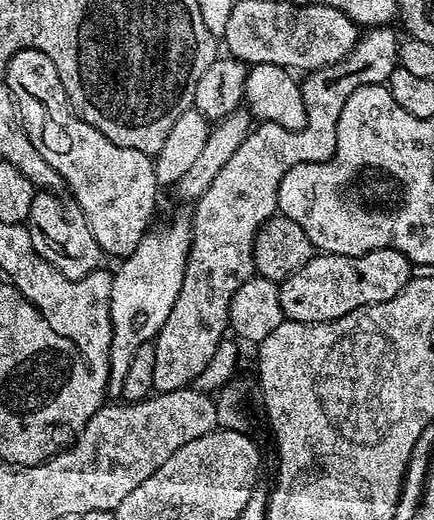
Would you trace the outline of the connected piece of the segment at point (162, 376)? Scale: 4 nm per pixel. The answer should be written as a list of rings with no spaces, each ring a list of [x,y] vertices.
[[[372,27],[369,28],[367,31],[361,32],[360,39],[357,41],[356,46],[350,51],[350,55],[346,55],[343,61],[339,61],[338,63],[334,63],[333,65],[327,65],[326,67],[322,67],[321,69],[314,69],[311,70],[307,74],[308,78],[303,78],[300,81],[300,94],[302,95],[302,103],[306,107],[306,123],[301,129],[287,129],[286,127],[282,127],[278,123],[270,123],[269,121],[257,124],[255,128],[251,130],[251,133],[248,134],[248,138],[242,143],[240,147],[238,147],[238,151],[235,151],[234,155],[231,156],[229,160],[227,160],[226,165],[222,167],[222,171],[215,176],[214,181],[210,183],[210,187],[208,187],[204,194],[201,197],[197,198],[194,201],[194,207],[196,210],[193,211],[192,217],[190,216],[190,224],[192,227],[192,246],[190,247],[190,251],[188,252],[188,262],[186,263],[186,275],[182,275],[182,291],[178,291],[178,299],[174,299],[174,307],[170,310],[170,315],[166,319],[166,323],[162,323],[162,331],[158,331],[158,335],[156,336],[156,340],[154,342],[154,383],[152,384],[153,390],[156,393],[165,393],[166,391],[178,391],[179,389],[187,389],[189,386],[195,382],[196,377],[200,376],[202,371],[205,370],[206,365],[210,363],[211,359],[214,358],[215,351],[218,350],[218,347],[221,341],[225,340],[226,334],[229,332],[230,326],[228,324],[228,308],[230,307],[230,303],[234,299],[234,291],[238,291],[238,287],[242,287],[242,283],[246,283],[251,277],[256,273],[256,268],[254,267],[254,255],[252,254],[252,240],[256,238],[258,235],[258,231],[262,228],[265,223],[268,222],[272,217],[277,216],[278,213],[278,206],[276,204],[276,200],[278,199],[278,187],[282,183],[282,175],[286,175],[286,171],[290,171],[290,167],[298,167],[298,163],[318,163],[319,161],[328,161],[336,154],[336,132],[338,131],[338,115],[342,115],[342,107],[346,107],[346,99],[350,99],[350,95],[354,95],[354,91],[358,91],[360,87],[363,85],[383,85],[389,79],[390,75],[393,71],[398,67],[398,62],[400,59],[400,41],[398,40],[398,36],[396,37],[395,28],[392,27]]]

